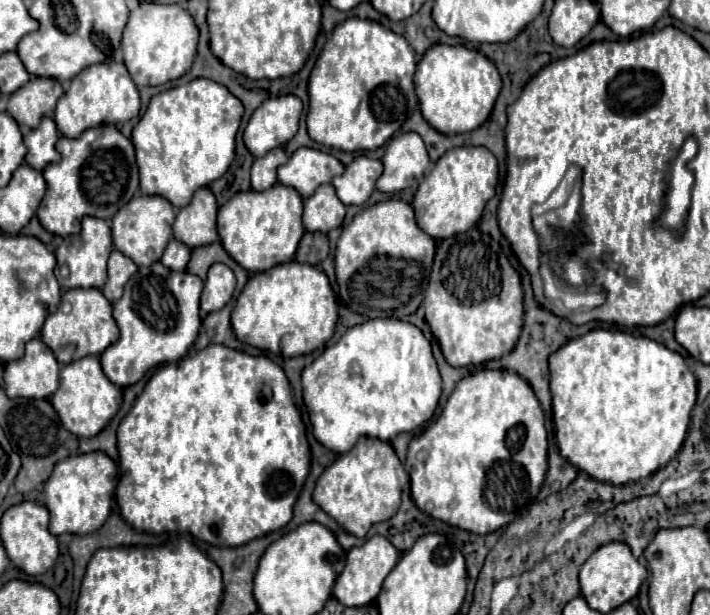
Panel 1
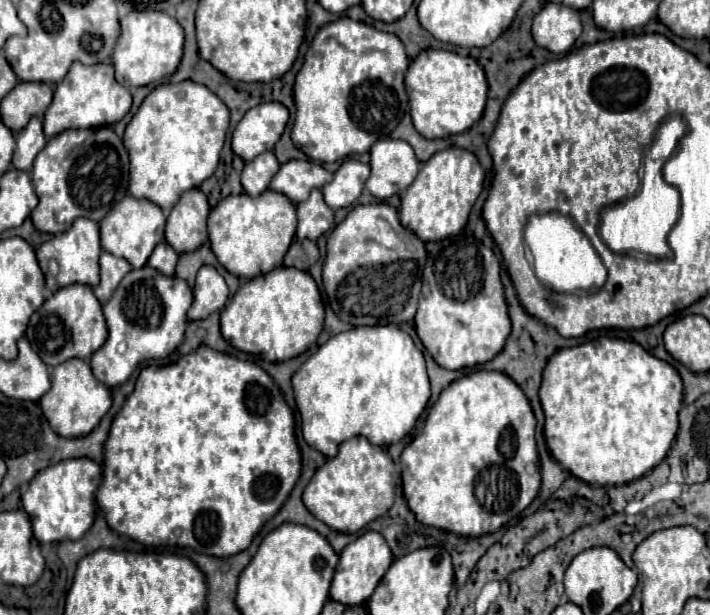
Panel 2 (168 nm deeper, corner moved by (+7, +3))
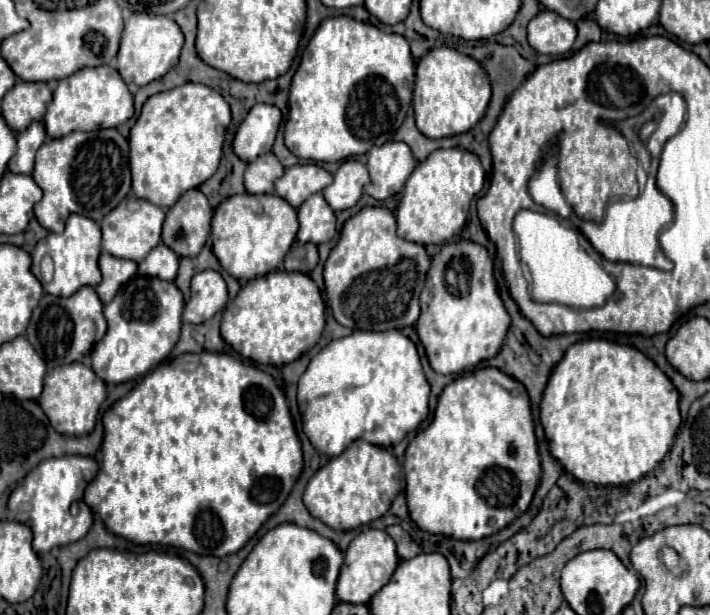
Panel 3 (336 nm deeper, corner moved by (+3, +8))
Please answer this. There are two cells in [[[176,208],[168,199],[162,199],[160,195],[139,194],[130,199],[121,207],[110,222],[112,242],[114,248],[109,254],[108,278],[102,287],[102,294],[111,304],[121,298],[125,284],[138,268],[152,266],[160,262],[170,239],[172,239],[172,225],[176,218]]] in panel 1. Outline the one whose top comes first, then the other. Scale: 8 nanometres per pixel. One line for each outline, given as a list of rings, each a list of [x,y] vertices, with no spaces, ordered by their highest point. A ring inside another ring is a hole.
[[[139,194],[133,197],[109,220],[114,248],[133,260],[138,268],[160,262],[161,256],[173,237],[172,225],[176,212],[173,204],[169,203],[168,199],[162,199],[160,195]]]
[[[113,248],[108,260],[108,278],[102,287],[102,294],[111,304],[121,298],[125,284],[137,274],[138,265],[121,251]]]

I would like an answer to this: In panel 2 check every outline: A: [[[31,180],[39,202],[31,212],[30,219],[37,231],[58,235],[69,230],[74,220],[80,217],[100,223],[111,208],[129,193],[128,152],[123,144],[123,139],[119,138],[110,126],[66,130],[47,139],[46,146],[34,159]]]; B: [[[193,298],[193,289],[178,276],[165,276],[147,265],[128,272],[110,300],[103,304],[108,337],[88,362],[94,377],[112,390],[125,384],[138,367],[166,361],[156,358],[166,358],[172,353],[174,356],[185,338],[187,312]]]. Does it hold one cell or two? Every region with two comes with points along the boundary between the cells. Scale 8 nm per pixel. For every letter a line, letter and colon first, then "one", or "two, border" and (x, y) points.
A: one
B: one

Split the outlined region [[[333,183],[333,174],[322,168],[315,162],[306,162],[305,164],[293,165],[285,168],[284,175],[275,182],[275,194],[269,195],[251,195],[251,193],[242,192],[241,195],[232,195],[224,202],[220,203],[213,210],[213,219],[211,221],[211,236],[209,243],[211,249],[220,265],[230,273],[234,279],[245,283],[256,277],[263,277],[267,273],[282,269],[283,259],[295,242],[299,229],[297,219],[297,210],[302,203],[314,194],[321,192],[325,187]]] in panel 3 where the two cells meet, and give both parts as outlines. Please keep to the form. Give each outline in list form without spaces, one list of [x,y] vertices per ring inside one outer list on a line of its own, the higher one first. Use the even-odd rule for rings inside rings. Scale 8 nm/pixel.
[[[315,162],[285,168],[284,175],[275,182],[275,194],[298,210],[302,203],[333,183],[333,174]]]
[[[278,194],[232,195],[213,210],[209,243],[220,265],[234,279],[245,283],[282,269],[283,259],[299,229],[297,210]]]

